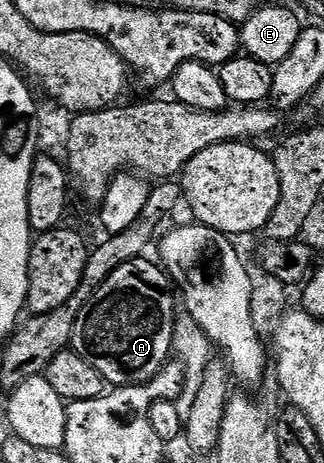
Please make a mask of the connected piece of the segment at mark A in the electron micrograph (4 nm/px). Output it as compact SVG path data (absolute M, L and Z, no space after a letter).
M143 255L122 263L94 291L74 323L71 349L82 355L112 387L145 385L173 356L178 301L167 293L170 286L167 272L155 260L147 259Z

